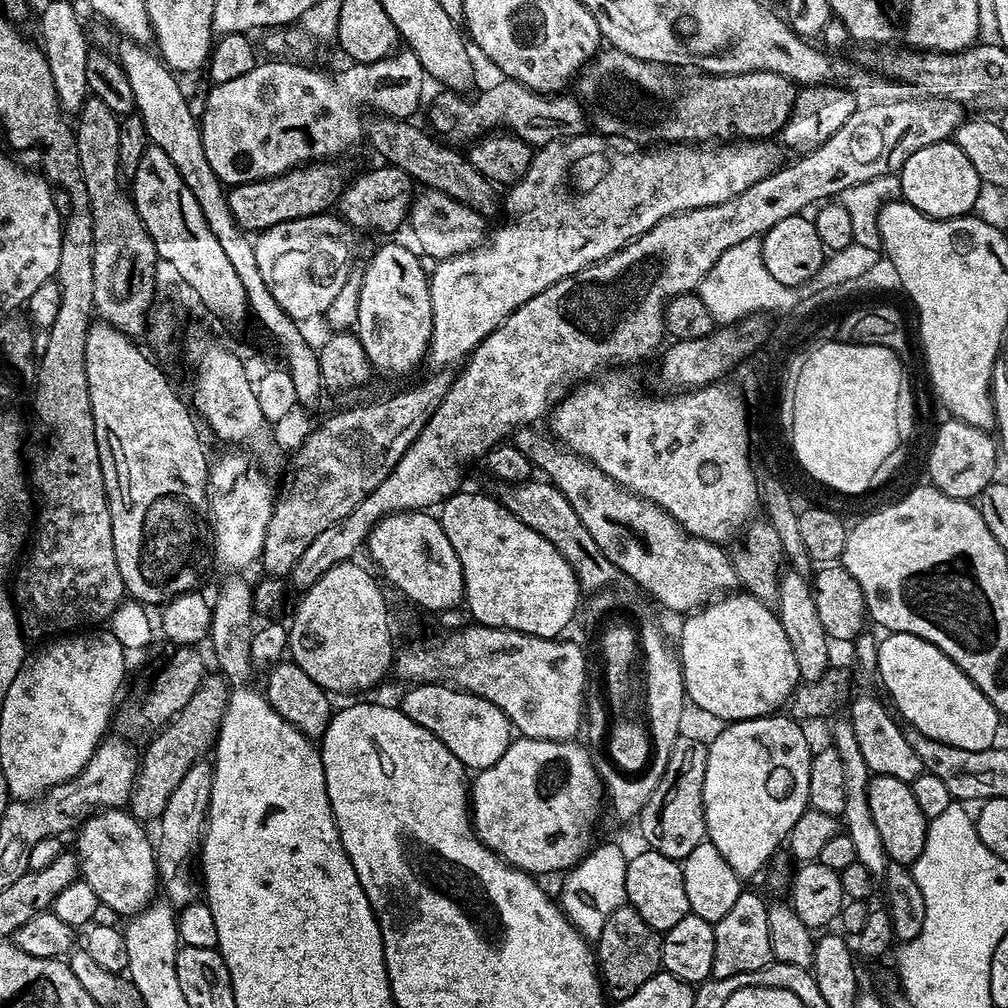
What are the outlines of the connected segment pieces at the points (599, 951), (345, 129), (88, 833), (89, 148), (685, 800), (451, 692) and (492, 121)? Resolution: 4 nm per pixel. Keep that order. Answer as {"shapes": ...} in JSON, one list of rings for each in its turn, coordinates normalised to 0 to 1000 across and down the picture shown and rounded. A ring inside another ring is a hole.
{"shapes":[[[[626,899],[609,903],[609,907],[601,911],[597,927],[589,934],[589,947],[597,969],[597,979],[608,993],[625,990],[625,986],[629,986],[633,978],[645,974],[647,967],[656,963],[656,932],[656,926],[646,921],[641,911],[637,911],[637,907],[633,907],[633,903]]],[[[393,50],[388,56],[383,56],[371,62],[370,63],[354,63],[350,63],[349,67],[345,67],[342,71],[337,71],[334,75],[324,75],[321,71],[313,71],[312,68],[306,67],[305,63],[291,62],[281,58],[266,58],[261,62],[256,62],[252,65],[252,69],[248,69],[238,76],[230,78],[229,81],[220,81],[219,83],[210,83],[207,86],[206,96],[202,99],[202,112],[199,110],[196,115],[198,125],[198,136],[200,137],[200,149],[204,149],[204,161],[208,161],[208,169],[212,169],[212,173],[216,173],[218,182],[223,185],[232,183],[247,183],[253,179],[267,179],[273,175],[279,175],[280,172],[288,170],[290,167],[296,167],[303,163],[311,161],[329,161],[333,155],[341,155],[353,142],[359,139],[359,110],[357,111],[357,103],[362,103],[363,108],[370,112],[376,112],[378,115],[390,115],[392,118],[404,119],[412,116],[413,106],[418,106],[416,89],[419,85],[422,75],[419,65],[415,62],[415,58],[411,58],[411,54],[404,50]]],[[[105,802],[91,807],[74,826],[73,844],[79,855],[79,869],[99,890],[104,902],[107,900],[122,911],[130,911],[147,900],[157,885],[155,843],[143,821],[144,818],[123,802]]],[[[88,94],[86,101],[81,105],[77,118],[73,123],[75,136],[74,149],[77,161],[81,165],[81,177],[85,181],[85,188],[89,192],[91,205],[91,219],[93,220],[93,304],[94,313],[102,320],[113,323],[126,333],[139,335],[144,332],[153,305],[151,297],[155,294],[155,262],[157,255],[155,245],[137,212],[135,203],[132,202],[130,193],[123,190],[119,170],[117,169],[117,129],[119,119],[93,94]]],[[[683,728],[676,729],[667,742],[653,780],[649,780],[633,806],[635,825],[643,836],[640,838],[672,855],[678,855],[689,840],[700,833],[696,780],[700,772],[701,747],[702,740],[697,733],[694,735]]],[[[414,679],[404,685],[406,687],[395,695],[397,706],[403,708],[407,716],[415,716],[415,720],[427,724],[427,728],[431,728],[450,752],[460,757],[461,763],[490,760],[490,756],[494,756],[508,739],[510,723],[506,712],[502,712],[502,708],[485,694],[447,680]]],[[[496,77],[493,80],[493,83],[486,84],[481,91],[476,91],[473,95],[443,89],[437,91],[423,107],[425,119],[429,122],[428,130],[444,141],[471,141],[477,135],[496,128],[518,137],[529,145],[539,145],[551,139],[574,135],[580,130],[581,107],[569,95],[567,97],[564,93],[528,91],[521,83],[503,77]]]]}

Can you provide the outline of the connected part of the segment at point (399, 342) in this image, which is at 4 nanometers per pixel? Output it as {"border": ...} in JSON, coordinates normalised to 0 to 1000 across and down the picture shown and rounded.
{"border":[[[381,242],[369,255],[365,258],[365,263],[362,264],[361,270],[357,274],[358,288],[357,295],[355,296],[355,310],[354,319],[351,324],[351,332],[359,339],[359,347],[363,347],[363,355],[367,355],[370,366],[374,370],[377,369],[381,373],[405,373],[413,364],[418,360],[422,360],[425,351],[425,340],[429,338],[429,305],[427,304],[427,288],[425,287],[425,279],[427,277],[426,271],[421,270],[421,266],[417,263],[418,255],[414,253],[408,245],[404,246],[401,242]]]}

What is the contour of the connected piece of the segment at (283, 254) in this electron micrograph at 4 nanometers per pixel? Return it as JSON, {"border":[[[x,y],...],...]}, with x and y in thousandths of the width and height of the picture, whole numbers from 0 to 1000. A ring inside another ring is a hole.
{"border":[[[318,212],[282,218],[276,224],[268,224],[257,231],[252,238],[252,256],[256,256],[256,268],[268,286],[276,304],[295,319],[310,317],[313,313],[320,314],[334,295],[339,284],[347,273],[345,267],[345,242],[341,239],[343,223],[336,213]]]}

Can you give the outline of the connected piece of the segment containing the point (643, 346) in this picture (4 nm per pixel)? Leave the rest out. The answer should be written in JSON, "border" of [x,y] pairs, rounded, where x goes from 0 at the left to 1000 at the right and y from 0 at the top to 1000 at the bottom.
{"border":[[[906,97],[904,99],[896,99],[895,101],[885,101],[883,103],[863,103],[858,102],[856,105],[850,106],[847,113],[843,113],[843,117],[839,117],[839,121],[835,121],[835,125],[831,125],[831,129],[827,129],[827,133],[823,133],[823,137],[819,137],[817,143],[813,143],[812,146],[799,150],[795,159],[790,159],[787,163],[771,166],[770,170],[765,171],[760,177],[756,177],[752,181],[748,181],[748,185],[744,185],[736,192],[732,192],[728,196],[724,196],[720,200],[716,200],[712,204],[696,204],[688,208],[681,208],[669,212],[665,216],[661,216],[657,220],[653,220],[641,232],[637,232],[631,238],[626,238],[622,244],[615,246],[609,252],[605,252],[601,257],[595,258],[592,262],[584,262],[582,266],[578,266],[573,272],[558,276],[554,280],[550,280],[542,288],[538,288],[538,292],[534,292],[530,296],[526,296],[526,300],[522,300],[518,304],[510,307],[504,314],[497,319],[491,327],[485,331],[482,336],[478,338],[475,343],[470,346],[467,353],[459,358],[458,364],[451,370],[448,382],[442,389],[442,393],[438,395],[438,402],[435,403],[430,413],[427,415],[425,421],[415,431],[414,437],[410,438],[405,446],[399,451],[397,458],[392,462],[391,466],[385,471],[380,478],[370,486],[368,490],[363,492],[343,515],[327,522],[324,526],[318,528],[310,539],[307,540],[303,546],[303,553],[310,554],[310,552],[333,552],[329,554],[349,554],[357,544],[362,541],[364,532],[369,527],[370,522],[381,512],[387,512],[395,508],[416,508],[418,506],[429,506],[434,502],[439,501],[440,497],[453,487],[455,483],[454,476],[456,474],[455,468],[450,465],[450,455],[454,458],[464,458],[472,456],[476,453],[483,453],[484,447],[487,444],[493,443],[501,435],[507,434],[513,427],[528,423],[533,420],[532,416],[535,413],[543,414],[548,406],[563,392],[565,386],[572,381],[582,378],[584,375],[590,374],[592,371],[598,370],[600,367],[610,366],[612,363],[627,363],[630,357],[639,357],[651,344],[656,344],[655,336],[660,336],[661,328],[659,323],[659,307],[661,306],[664,297],[668,294],[681,293],[683,291],[689,291],[693,287],[696,276],[704,268],[704,264],[708,264],[708,260],[712,260],[712,256],[716,256],[716,252],[720,252],[720,248],[724,248],[724,244],[732,244],[732,240],[740,240],[741,238],[748,238],[757,235],[758,231],[762,230],[772,220],[776,220],[776,216],[784,216],[785,214],[792,214],[801,211],[807,204],[813,203],[814,200],[824,199],[826,196],[836,195],[839,188],[843,188],[847,185],[851,185],[855,181],[863,181],[872,175],[884,175],[892,172],[893,167],[899,161],[899,157],[903,157],[903,153],[907,153],[910,149],[915,149],[915,145],[927,145],[936,139],[944,139],[948,133],[948,127],[958,118],[958,112],[955,111],[953,104],[948,101],[934,101],[929,97]]]}

